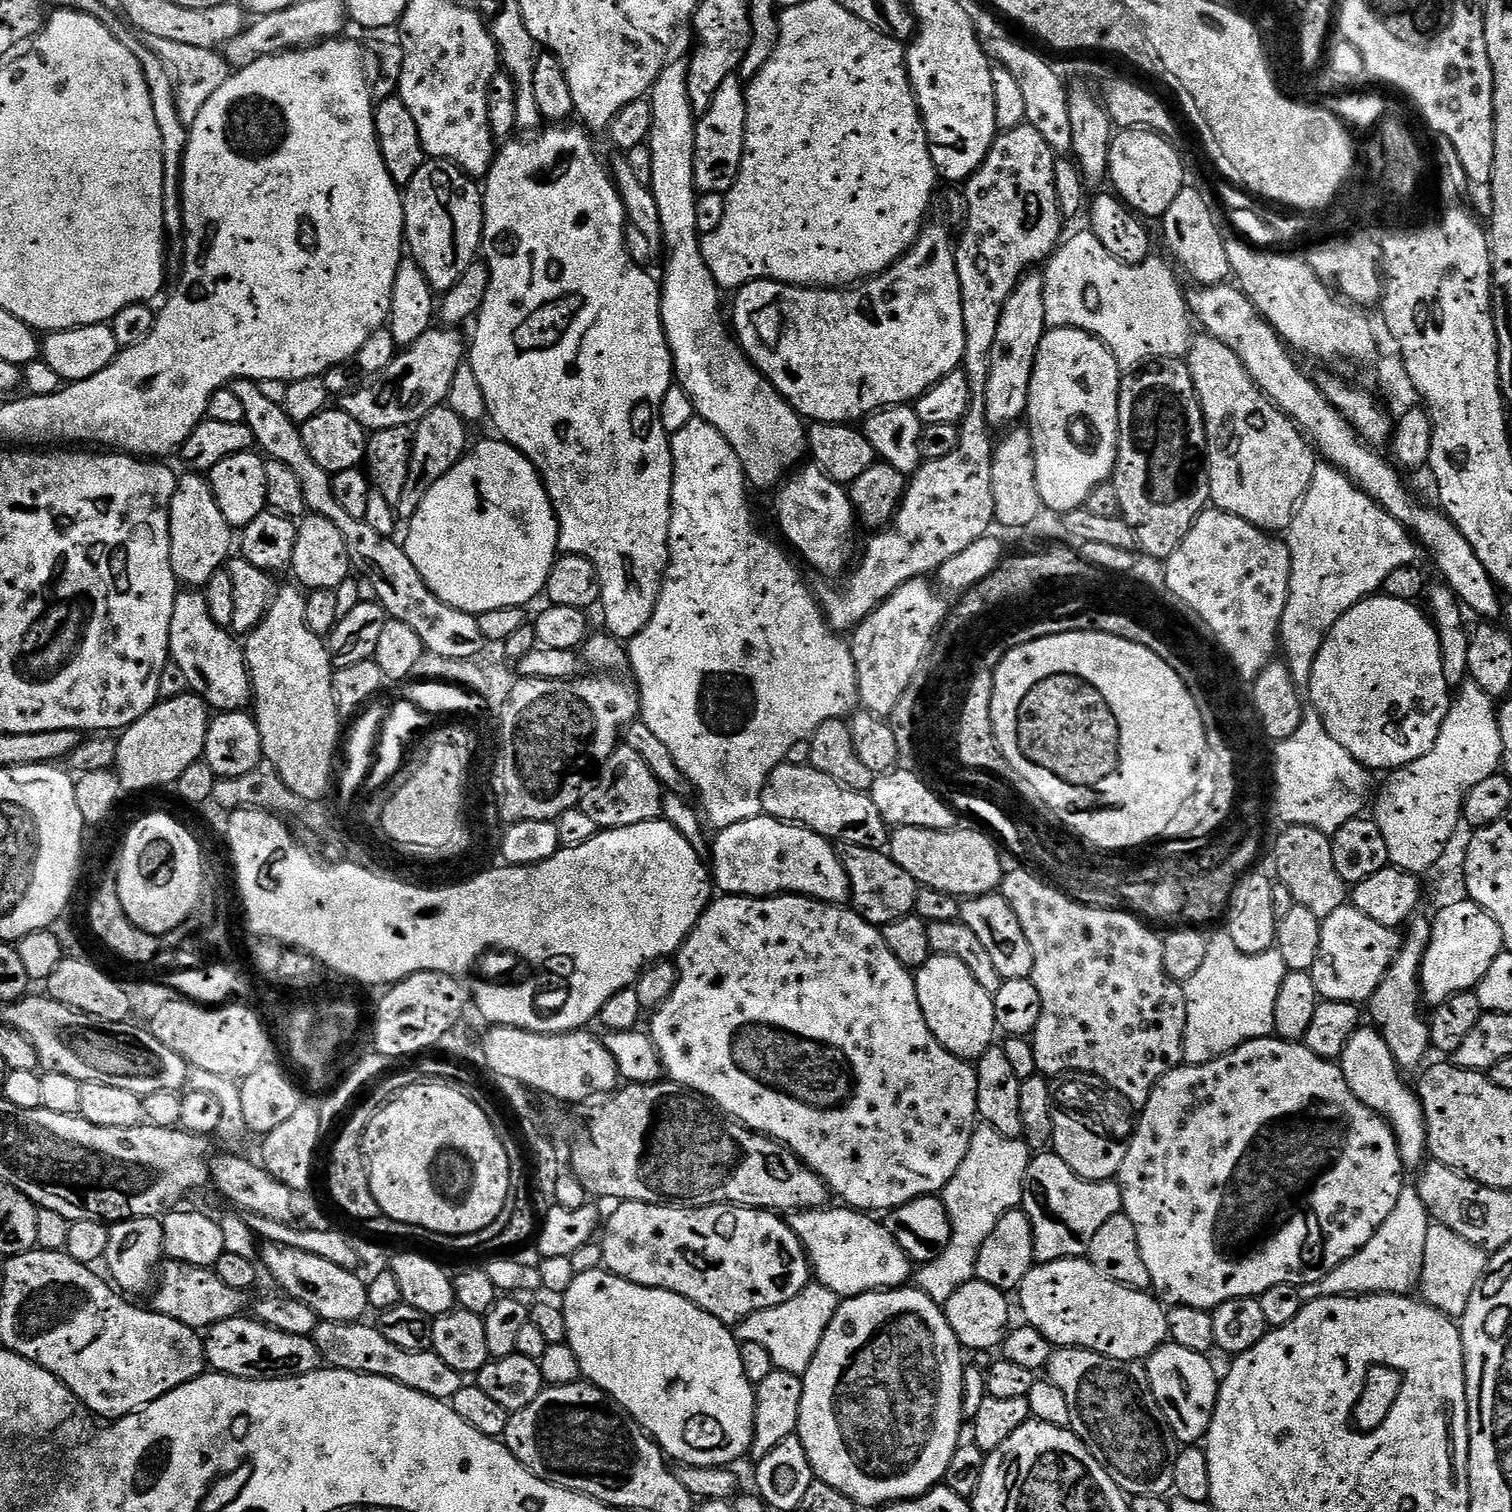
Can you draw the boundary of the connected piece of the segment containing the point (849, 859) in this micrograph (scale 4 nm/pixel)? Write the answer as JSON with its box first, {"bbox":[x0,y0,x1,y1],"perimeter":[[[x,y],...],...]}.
{"bbox":[842,846,917,926],"perimeter":[[[848,846],[843,849],[842,859],[851,907],[863,920],[883,926],[915,913],[917,882],[906,874],[906,870],[902,870],[902,866],[898,866],[898,862],[892,860],[887,851]]]}

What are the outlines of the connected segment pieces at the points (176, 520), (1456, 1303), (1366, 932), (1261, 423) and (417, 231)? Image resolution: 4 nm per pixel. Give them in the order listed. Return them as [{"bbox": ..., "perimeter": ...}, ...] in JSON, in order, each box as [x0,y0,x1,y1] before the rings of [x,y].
[{"bbox":[168,470,234,590],"perimeter":[[[191,470],[185,471],[183,474],[185,476],[181,475],[176,481],[174,498],[168,511],[170,518],[170,562],[176,579],[181,585],[192,590],[200,590],[210,582],[210,578],[214,578],[216,572],[225,567],[230,556],[228,551],[231,548],[233,551],[234,548],[234,529],[226,522],[226,518],[214,498],[211,479],[207,475]]]},{"bbox":[1420,1223,1489,1319],"perimeter":[[[1431,1223],[1426,1234],[1420,1283],[1421,1299],[1452,1319],[1459,1319],[1469,1305],[1469,1298],[1475,1286],[1486,1273],[1489,1259],[1485,1249],[1467,1242],[1444,1224]]]},{"bbox":[1311,906,1401,1006],"perimeter":[[[1351,906],[1334,910],[1334,914],[1321,920],[1320,929],[1322,946],[1311,970],[1320,999],[1350,1002],[1357,1006],[1363,1005],[1363,1000],[1364,1003],[1371,1001],[1393,962],[1401,955],[1401,933],[1374,922],[1374,918],[1366,918],[1362,910]]]},{"bbox":[1186,334,1318,534],"perimeter":[[[1207,334],[1197,335],[1188,350],[1186,363],[1194,378],[1208,435],[1206,474],[1210,478],[1211,503],[1223,512],[1250,522],[1255,528],[1263,528],[1269,534],[1283,533],[1312,484],[1318,463],[1313,445],[1297,428],[1295,420],[1281,412],[1261,392],[1260,387],[1250,378],[1238,354],[1234,354],[1230,346],[1218,342],[1218,338]]]},{"bbox":[403,159,484,294],"perimeter":[[[425,159],[422,170],[418,170],[418,174],[414,174],[414,178],[406,186],[403,193],[404,198],[404,239],[406,241],[407,251],[410,253],[411,259],[415,260],[416,265],[422,270],[422,274],[426,274],[426,278],[430,282],[433,293],[443,294],[450,290],[450,286],[454,286],[454,282],[458,282],[458,278],[462,278],[462,274],[466,274],[466,270],[477,259],[478,253],[482,248],[484,238],[484,197],[482,188],[473,177],[467,176],[457,164],[452,164],[449,160]]]}]

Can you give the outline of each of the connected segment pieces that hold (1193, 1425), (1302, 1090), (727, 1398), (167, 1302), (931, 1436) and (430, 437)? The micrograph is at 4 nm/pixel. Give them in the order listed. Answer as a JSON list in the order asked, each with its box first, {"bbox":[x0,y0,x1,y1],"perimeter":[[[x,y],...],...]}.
[{"bbox":[1146,1342,1218,1446],"perimeter":[[[1165,1342],[1146,1361],[1148,1381],[1154,1398],[1160,1404],[1170,1431],[1184,1446],[1195,1445],[1207,1437],[1208,1427],[1216,1409],[1218,1375],[1216,1376],[1208,1359],[1203,1352],[1186,1350],[1186,1346]]]},{"bbox":[1118,1036,1406,1310],"perimeter":[[[1263,1036],[1217,1060],[1172,1068],[1156,1083],[1146,1106],[1139,1109],[1118,1183],[1124,1203],[1123,1215],[1128,1216],[1130,1222],[1134,1222],[1134,1230],[1138,1230],[1138,1250],[1142,1250],[1142,1262],[1146,1262],[1146,1270],[1150,1270],[1151,1291],[1160,1303],[1174,1308],[1194,1306],[1214,1310],[1234,1298],[1259,1298],[1270,1286],[1299,1286],[1318,1282],[1330,1274],[1330,1270],[1346,1262],[1346,1258],[1362,1250],[1362,1246],[1374,1238],[1378,1226],[1390,1218],[1398,1194],[1406,1187],[1406,1180],[1400,1177],[1405,1172],[1392,1128],[1373,1108],[1354,1098],[1339,1063],[1323,1060],[1302,1042]]]},{"bbox":[562,1267,756,1468],"perimeter":[[[603,1267],[576,1273],[562,1297],[567,1344],[578,1354],[583,1379],[597,1384],[660,1445],[665,1457],[680,1464],[723,1468],[752,1451],[756,1390],[742,1370],[733,1329],[694,1302],[661,1288],[638,1286]]]},{"bbox":[150,1260,250,1330],"perimeter":[[[168,1260],[159,1269],[155,1288],[156,1293],[152,1296],[152,1304],[150,1303],[151,1311],[166,1318],[174,1318],[174,1322],[182,1322],[182,1326],[197,1330],[210,1329],[218,1322],[241,1315],[250,1304],[247,1291],[226,1286],[212,1268],[190,1266],[177,1260]]]},{"bbox":[798,1286,966,1509],"perimeter":[[[901,1286],[891,1290],[877,1290],[875,1292],[867,1292],[861,1296],[849,1296],[841,1299],[840,1308],[834,1314],[834,1318],[830,1322],[830,1326],[826,1326],[826,1334],[822,1334],[822,1342],[818,1346],[818,1354],[814,1354],[814,1362],[810,1362],[810,1366],[804,1372],[802,1377],[804,1381],[804,1389],[802,1390],[802,1410],[800,1411],[800,1427],[798,1435],[802,1446],[806,1446],[806,1458],[810,1458],[810,1466],[812,1467],[812,1475],[817,1480],[826,1482],[826,1486],[834,1486],[834,1490],[842,1490],[842,1494],[846,1494],[846,1498],[850,1498],[861,1509],[876,1508],[879,1509],[885,1504],[894,1504],[898,1500],[912,1500],[916,1496],[926,1494],[932,1488],[937,1487],[943,1481],[946,1470],[950,1466],[950,1458],[954,1458],[954,1450],[962,1443],[962,1436],[960,1436],[960,1427],[965,1427],[966,1412],[964,1416],[964,1356],[958,1338],[954,1334],[954,1330],[950,1326],[950,1322],[944,1317],[943,1307],[937,1301],[932,1300],[921,1292],[915,1286]]]},{"bbox":[398,406,470,517],"perimeter":[[[447,406],[430,410],[430,414],[426,414],[426,418],[422,418],[420,423],[415,425],[412,434],[410,474],[406,478],[406,490],[402,490],[402,498],[398,505],[401,517],[412,517],[418,506],[422,506],[422,498],[430,494],[430,486],[434,486],[434,482],[438,482],[438,478],[446,475],[469,451],[468,432],[470,432],[469,425]]]}]

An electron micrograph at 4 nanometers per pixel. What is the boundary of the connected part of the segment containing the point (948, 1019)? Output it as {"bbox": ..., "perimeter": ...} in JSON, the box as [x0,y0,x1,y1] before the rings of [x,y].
{"bbox":[914,954,998,1062],"perimeter":[[[933,954],[928,957],[928,961],[921,968],[915,969],[914,979],[920,1009],[926,1018],[926,1026],[930,1026],[934,1038],[938,1038],[938,1042],[942,1042],[942,1046],[946,1046],[946,1050],[950,1050],[950,1054],[954,1054],[959,1060],[975,1062],[982,1054],[986,1054],[988,1048],[993,1047],[995,1040],[992,1039],[998,1036],[994,1002],[992,1001],[993,993],[982,990],[982,986],[978,986],[974,974],[970,974],[970,970],[966,970],[963,962],[958,962],[958,958]]]}

